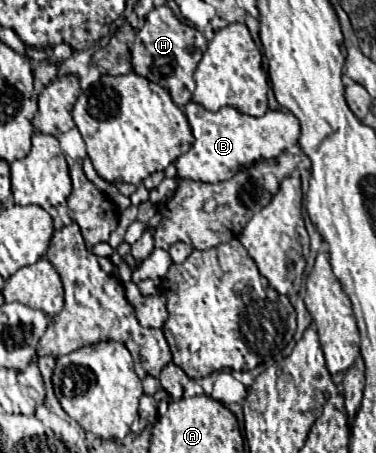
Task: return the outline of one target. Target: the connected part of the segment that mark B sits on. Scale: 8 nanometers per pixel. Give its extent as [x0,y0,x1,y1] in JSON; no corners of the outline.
[175,102,299,184]

